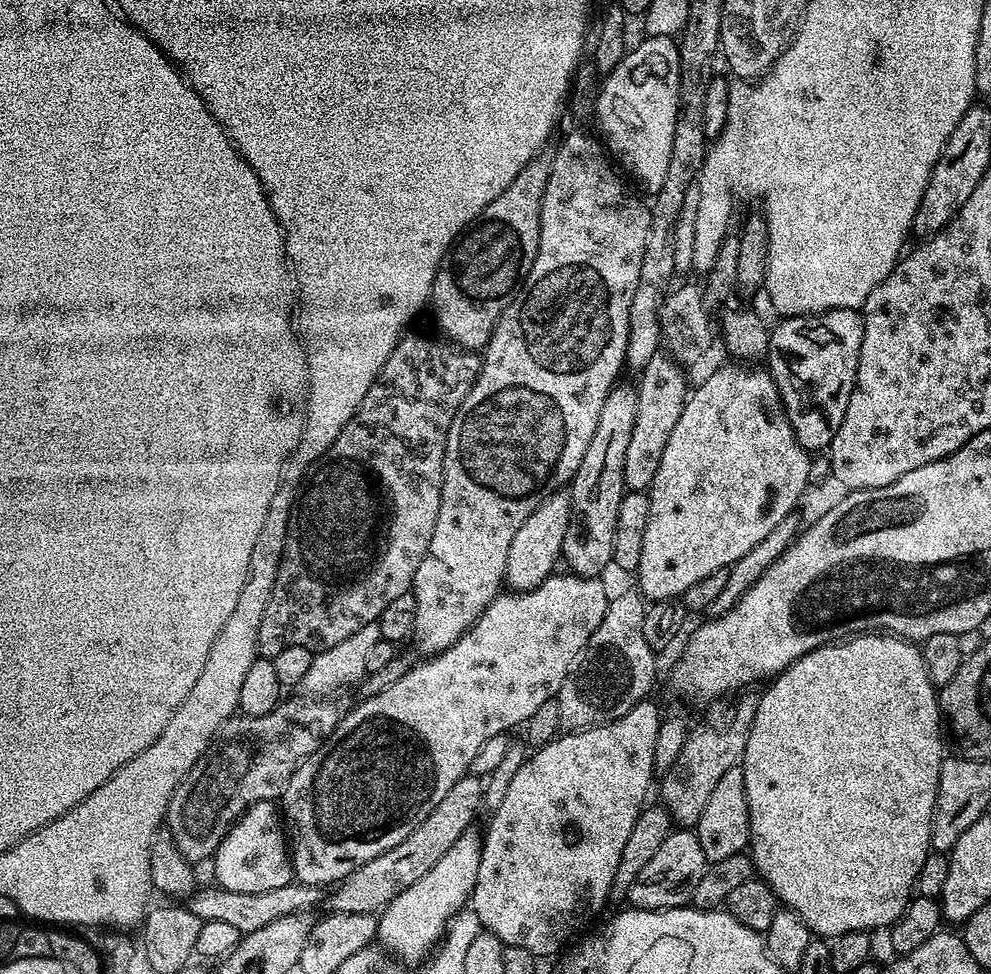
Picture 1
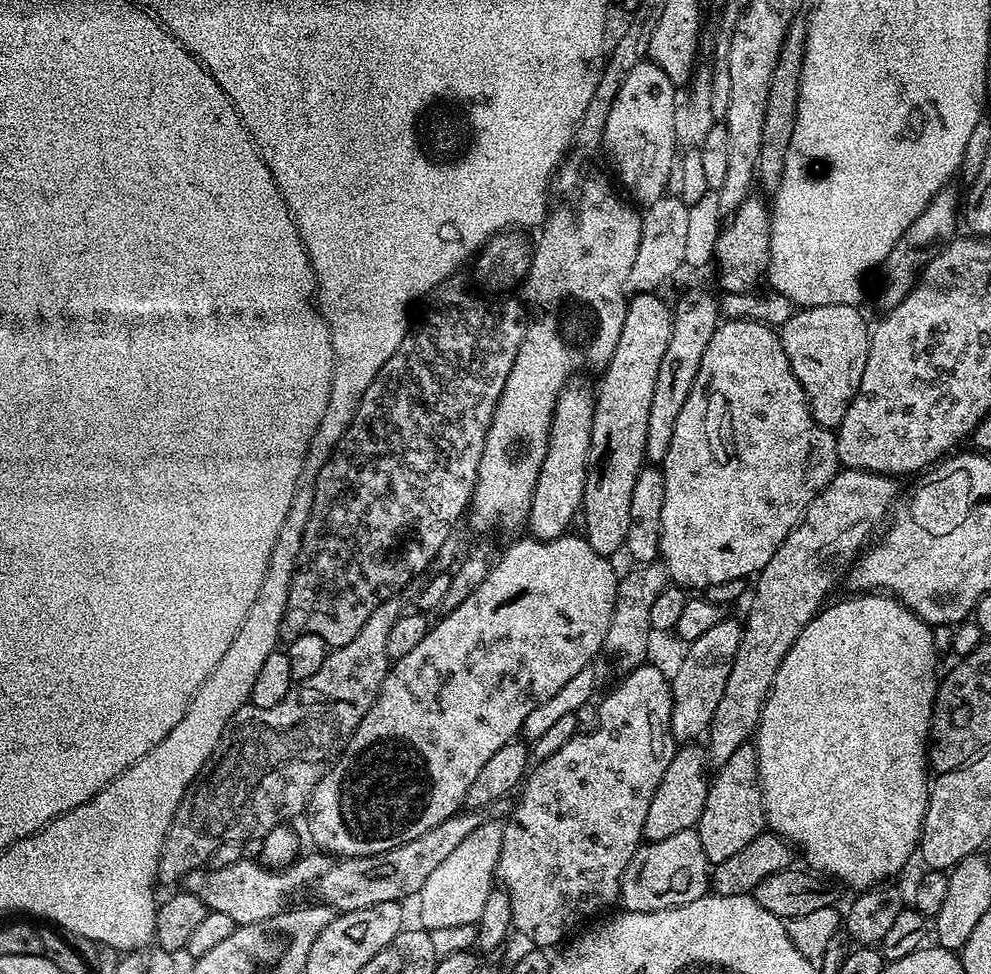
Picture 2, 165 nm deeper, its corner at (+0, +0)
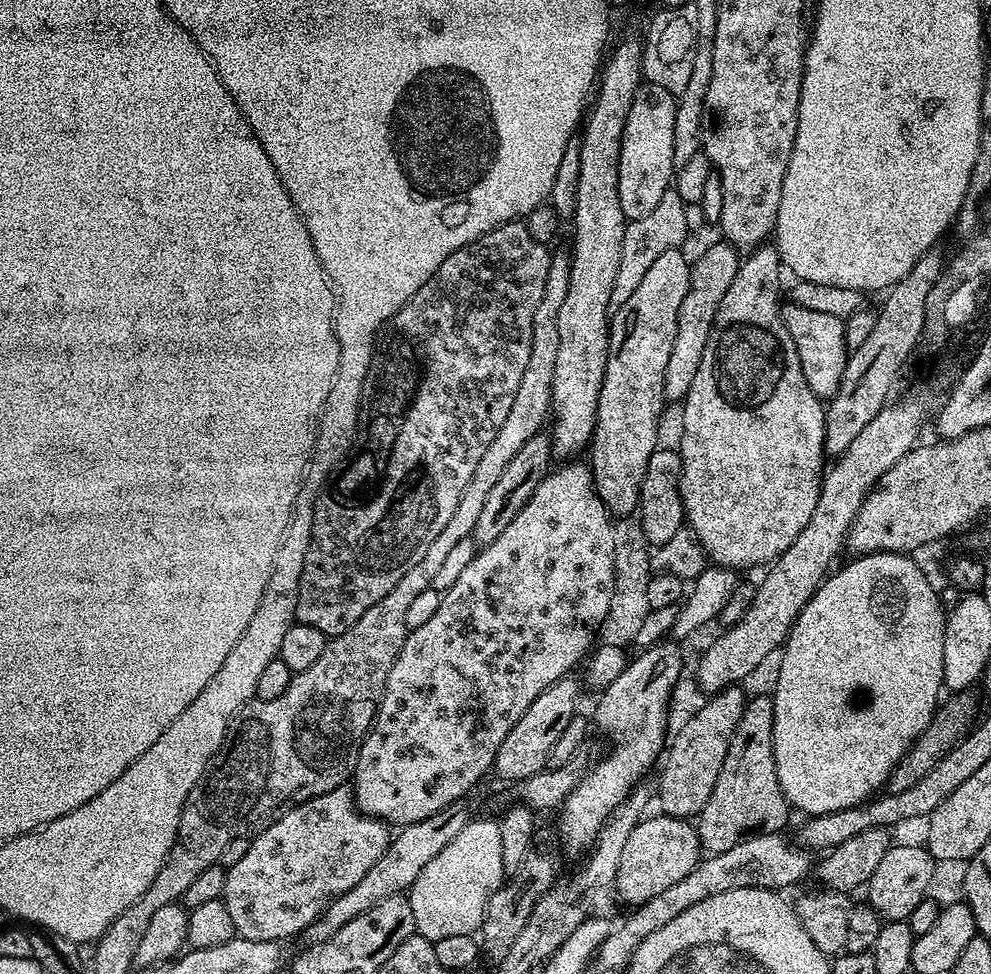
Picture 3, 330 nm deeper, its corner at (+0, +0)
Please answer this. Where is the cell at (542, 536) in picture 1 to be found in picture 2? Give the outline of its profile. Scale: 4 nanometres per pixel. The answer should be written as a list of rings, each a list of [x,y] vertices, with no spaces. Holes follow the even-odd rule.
[[[569,383],[563,388],[556,403],[556,409],[552,415],[552,429],[548,435],[548,449],[546,458],[542,462],[542,470],[538,470],[538,482],[534,486],[534,498],[528,511],[527,531],[535,539],[553,540],[565,535],[572,524],[572,519],[577,519],[584,503],[584,487],[586,486],[586,474],[588,473],[588,459],[590,458],[590,434],[594,426],[594,410],[596,402],[593,389],[584,384]]]

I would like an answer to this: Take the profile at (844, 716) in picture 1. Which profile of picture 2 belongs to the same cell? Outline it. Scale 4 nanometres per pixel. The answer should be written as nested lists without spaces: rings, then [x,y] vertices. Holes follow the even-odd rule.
[[[873,590],[863,594],[852,594],[849,597],[849,600],[840,600],[837,604],[829,603],[821,607],[810,623],[805,624],[802,634],[798,634],[786,658],[782,658],[782,666],[778,666],[778,674],[774,678],[760,715],[754,747],[760,767],[760,789],[764,795],[764,819],[767,827],[799,851],[801,848],[804,851],[804,860],[809,864],[805,865],[813,873],[823,874],[825,877],[833,876],[834,879],[856,888],[855,890],[863,890],[896,878],[892,876],[898,875],[907,866],[908,859],[911,856],[915,857],[918,852],[930,787],[928,746],[932,727],[932,707],[936,701],[938,687],[938,653],[930,625],[915,616],[895,596]]]

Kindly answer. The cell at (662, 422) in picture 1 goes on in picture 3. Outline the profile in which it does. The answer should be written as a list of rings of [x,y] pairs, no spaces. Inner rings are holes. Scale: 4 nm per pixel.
[[[727,242],[712,244],[697,260],[691,261],[690,290],[686,290],[686,298],[682,298],[682,306],[678,306],[678,330],[674,334],[674,350],[670,350],[670,358],[666,362],[666,378],[664,379],[665,401],[683,401],[694,382],[694,374],[698,374],[698,366],[702,363],[702,354],[706,350],[706,342],[710,342],[710,330],[714,326],[714,318],[718,314],[718,306],[730,290],[730,282],[734,282],[734,274],[740,269],[741,253]]]

